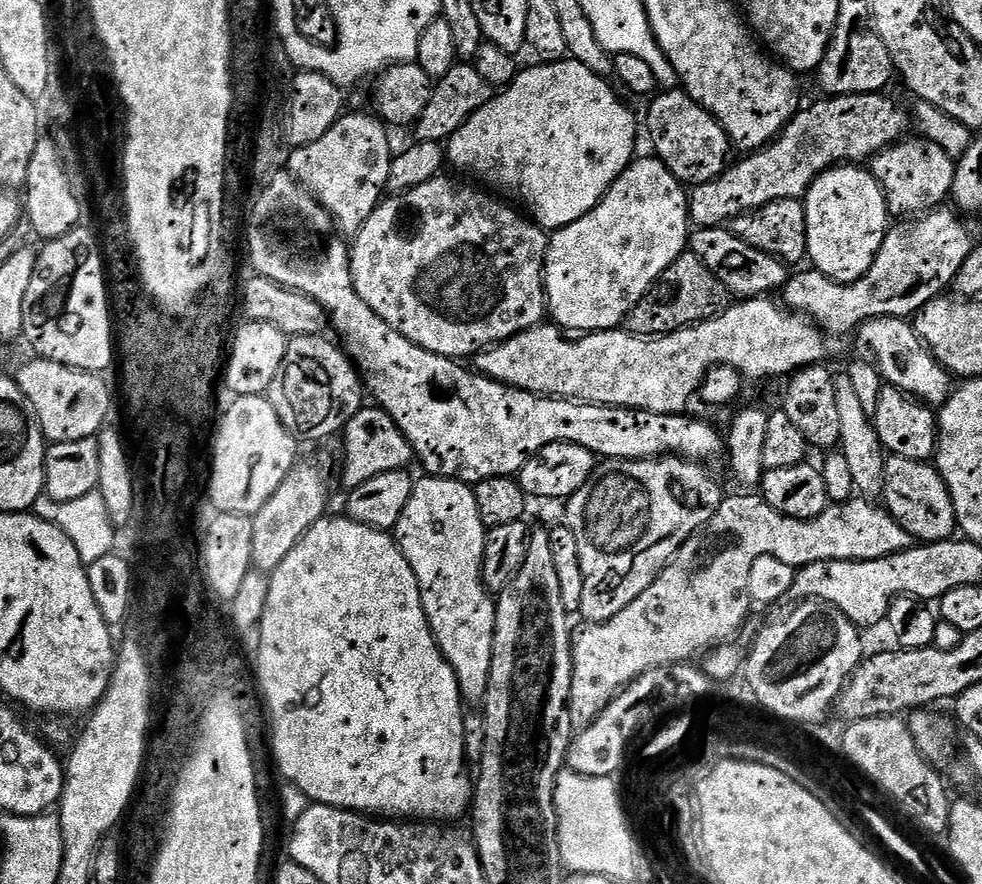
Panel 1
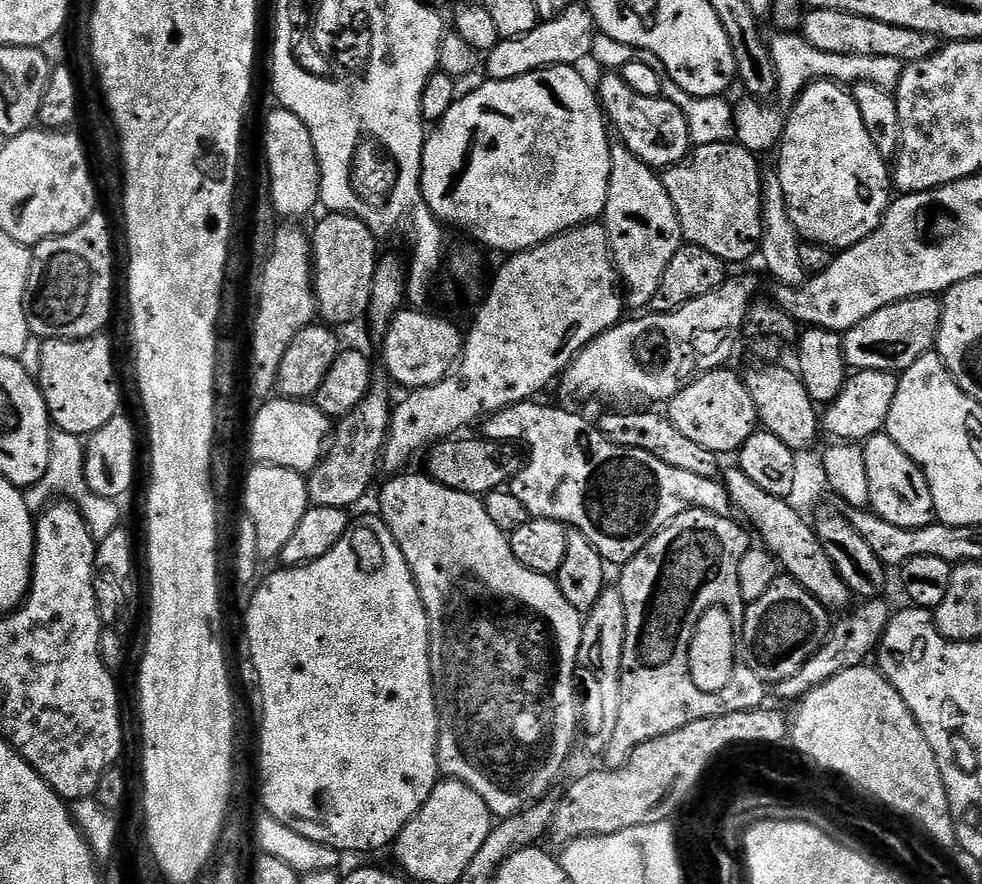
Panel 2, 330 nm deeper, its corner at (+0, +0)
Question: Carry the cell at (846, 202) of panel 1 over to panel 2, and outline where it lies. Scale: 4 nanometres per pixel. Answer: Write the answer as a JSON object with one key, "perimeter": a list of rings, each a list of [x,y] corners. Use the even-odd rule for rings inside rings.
{"perimeter":[[[818,80],[800,93],[791,108],[792,113],[787,113],[784,121],[786,134],[781,136],[778,145],[778,171],[790,222],[794,222],[805,241],[833,250],[853,248],[858,242],[874,234],[874,230],[878,230],[893,199],[894,191],[892,192],[892,184],[888,181],[889,161],[878,154],[878,146],[874,146],[870,134],[866,134],[866,122],[862,122],[856,100],[847,87],[830,80]]]}

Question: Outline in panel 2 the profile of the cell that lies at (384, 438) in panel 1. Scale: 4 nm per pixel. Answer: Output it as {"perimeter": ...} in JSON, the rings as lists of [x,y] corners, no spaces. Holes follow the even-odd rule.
{"perimeter":[[[464,438],[442,440],[439,444],[428,448],[426,452],[426,457],[428,457],[427,475],[450,490],[458,490],[482,498],[496,488],[505,487],[522,467],[521,453],[519,456],[512,449],[515,447],[511,443],[499,444],[497,441],[487,438],[460,439]]]}

